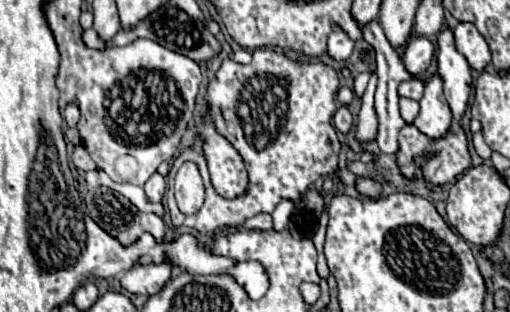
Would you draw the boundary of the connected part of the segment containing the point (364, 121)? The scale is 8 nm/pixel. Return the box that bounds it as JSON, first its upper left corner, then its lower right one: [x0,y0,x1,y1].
[357,72,377,142]

